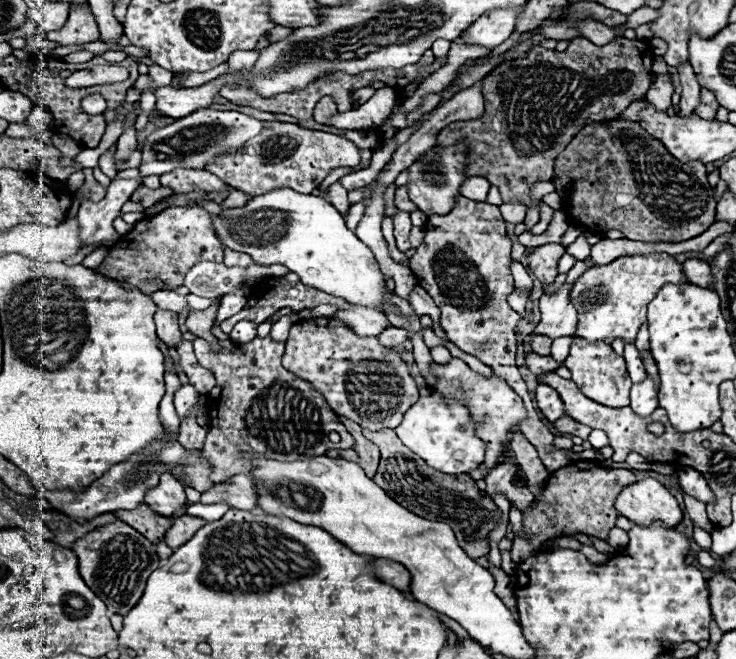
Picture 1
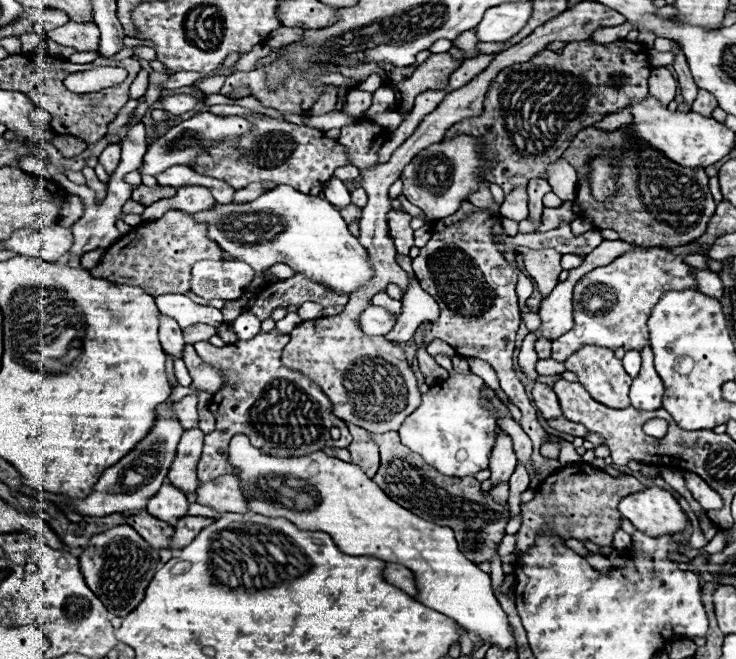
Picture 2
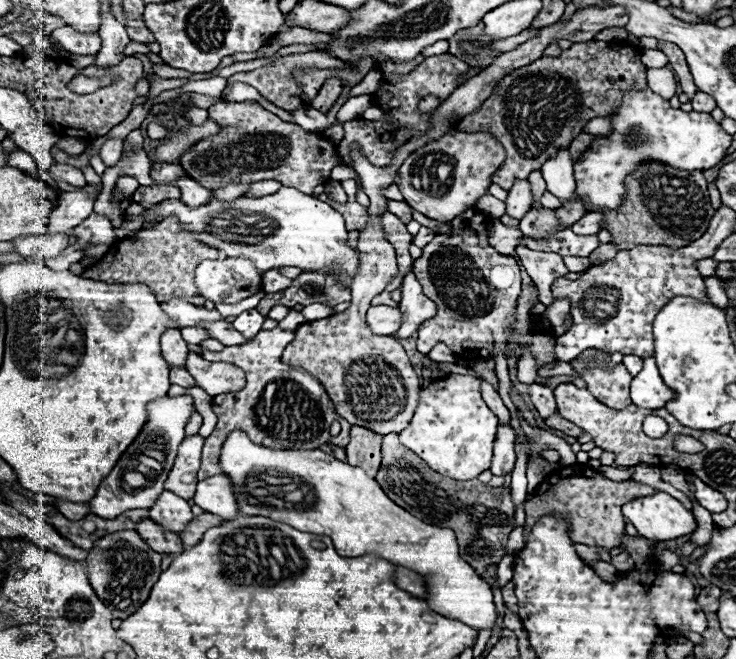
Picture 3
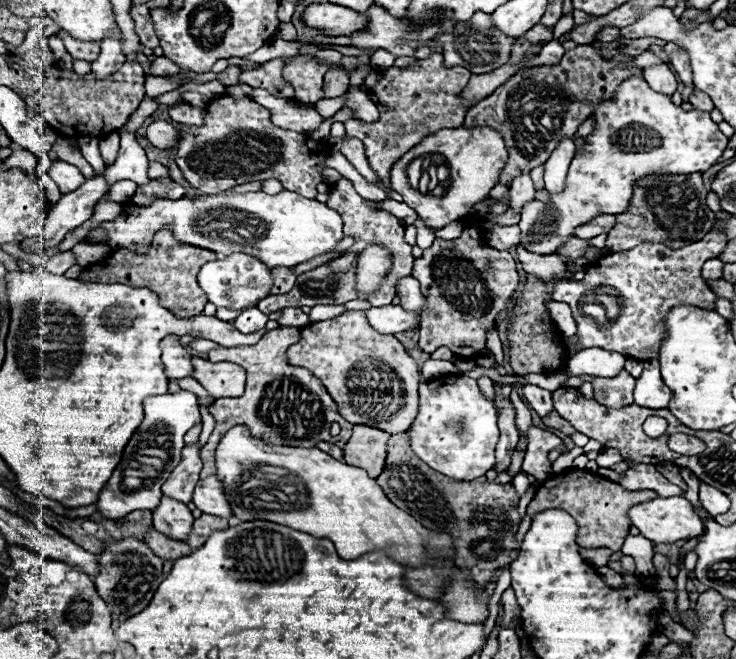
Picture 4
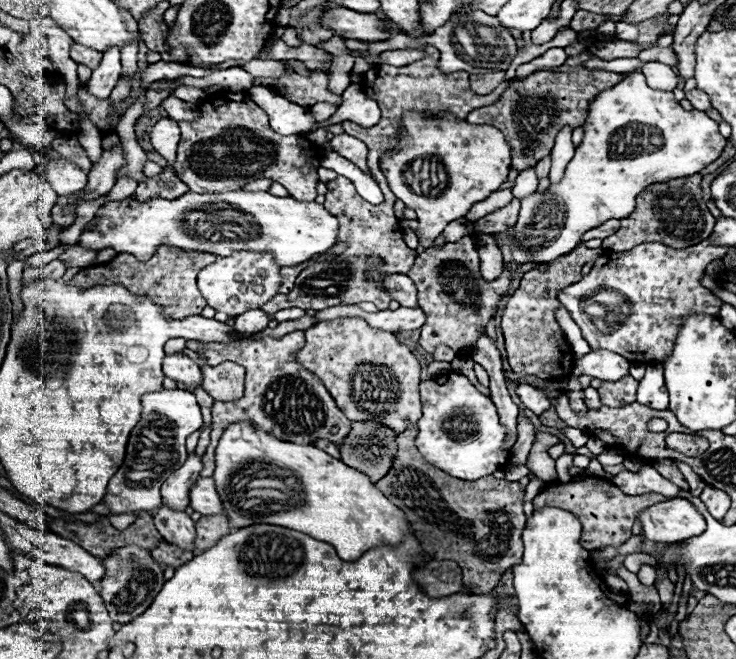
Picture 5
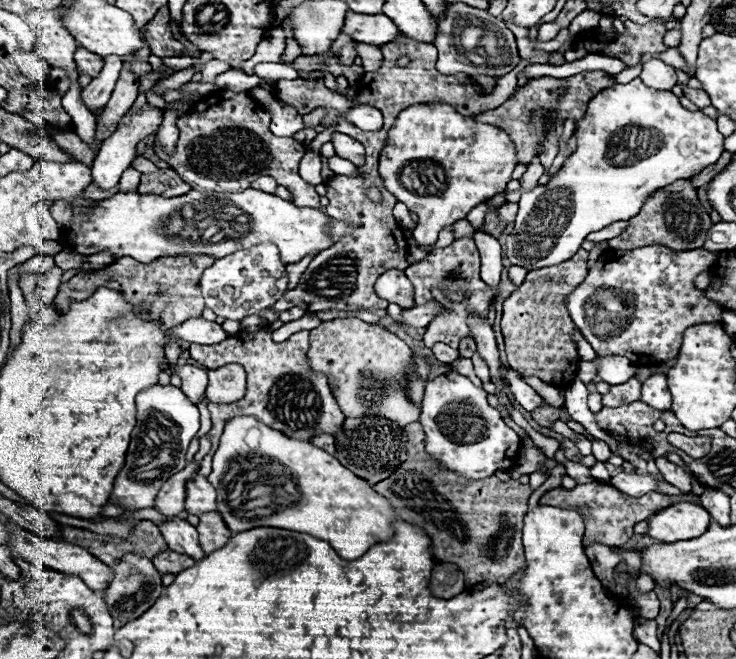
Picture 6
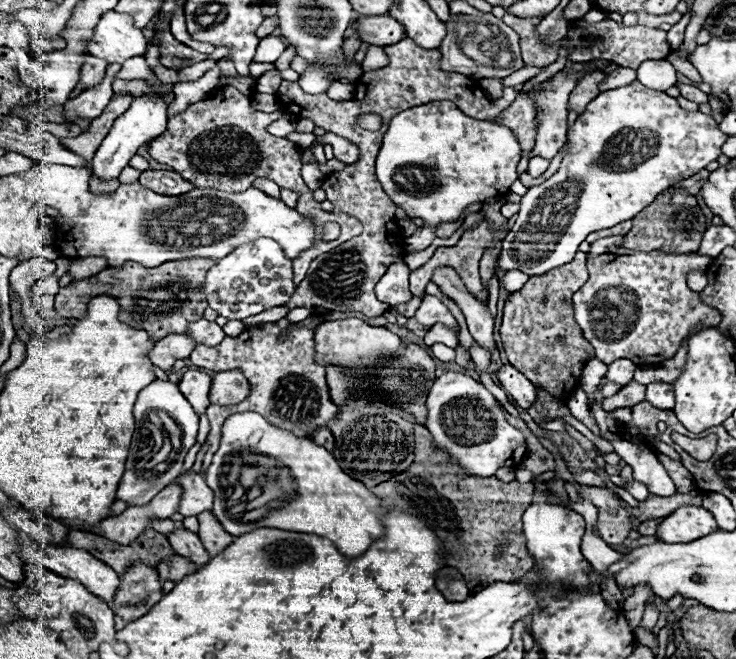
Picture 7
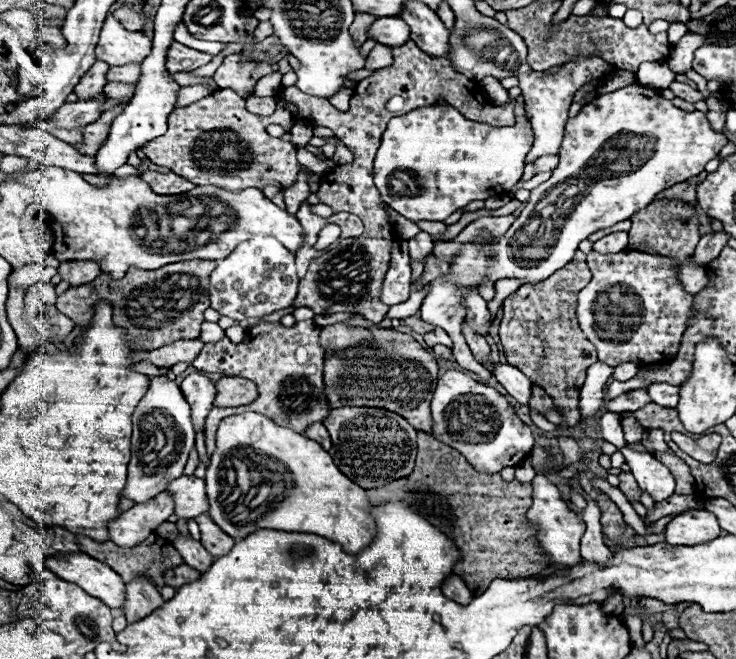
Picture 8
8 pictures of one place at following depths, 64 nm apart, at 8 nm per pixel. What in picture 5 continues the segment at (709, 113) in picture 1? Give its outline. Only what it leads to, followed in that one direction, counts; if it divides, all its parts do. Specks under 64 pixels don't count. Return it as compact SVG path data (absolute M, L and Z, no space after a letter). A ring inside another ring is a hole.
M692 90L692 92L686 92L686 98L692 102L692 106L696 110L708 110L710 108L710 98L706 96L706 92Z

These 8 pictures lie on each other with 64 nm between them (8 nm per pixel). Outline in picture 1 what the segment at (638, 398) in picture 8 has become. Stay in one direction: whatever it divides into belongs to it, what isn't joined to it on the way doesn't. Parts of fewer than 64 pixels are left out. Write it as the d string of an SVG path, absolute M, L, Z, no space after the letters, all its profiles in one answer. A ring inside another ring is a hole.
M574 338L570 346L570 354L564 360L564 366L570 370L572 380L578 384L578 388L594 402L610 406L610 408L622 408L628 406L628 392L632 386L632 380L626 372L626 360L624 356L618 356L610 344L606 342L588 342L582 338Z

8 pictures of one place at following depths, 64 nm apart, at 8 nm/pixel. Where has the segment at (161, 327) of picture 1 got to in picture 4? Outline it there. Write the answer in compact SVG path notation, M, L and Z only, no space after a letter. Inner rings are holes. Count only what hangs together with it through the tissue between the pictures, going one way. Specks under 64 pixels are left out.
M166 336L160 344L162 348L162 362L166 366L166 376L170 380L178 380L184 376L192 376L192 364L190 364L190 354L186 348L180 344L180 336Z

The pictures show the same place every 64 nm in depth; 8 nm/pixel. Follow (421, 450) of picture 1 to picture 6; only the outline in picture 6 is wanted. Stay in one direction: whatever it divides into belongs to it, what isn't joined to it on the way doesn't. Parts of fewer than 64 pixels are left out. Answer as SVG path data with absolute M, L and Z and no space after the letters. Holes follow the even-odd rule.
M458 372L436 376L424 386L420 424L426 436L426 454L458 476L482 480L492 476L496 470L516 464L520 436L506 426L500 412L488 404L488 394Z

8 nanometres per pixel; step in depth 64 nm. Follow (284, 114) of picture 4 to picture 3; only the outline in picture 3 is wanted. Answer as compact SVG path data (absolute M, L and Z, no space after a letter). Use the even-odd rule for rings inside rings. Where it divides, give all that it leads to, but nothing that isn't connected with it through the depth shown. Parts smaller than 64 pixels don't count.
M306 108L306 110L294 110L294 124L298 124L300 128L304 130L310 130L310 132L320 132L324 128L330 128L334 124L342 124L340 120L334 120L330 122L328 116L324 112L318 112L314 108Z

